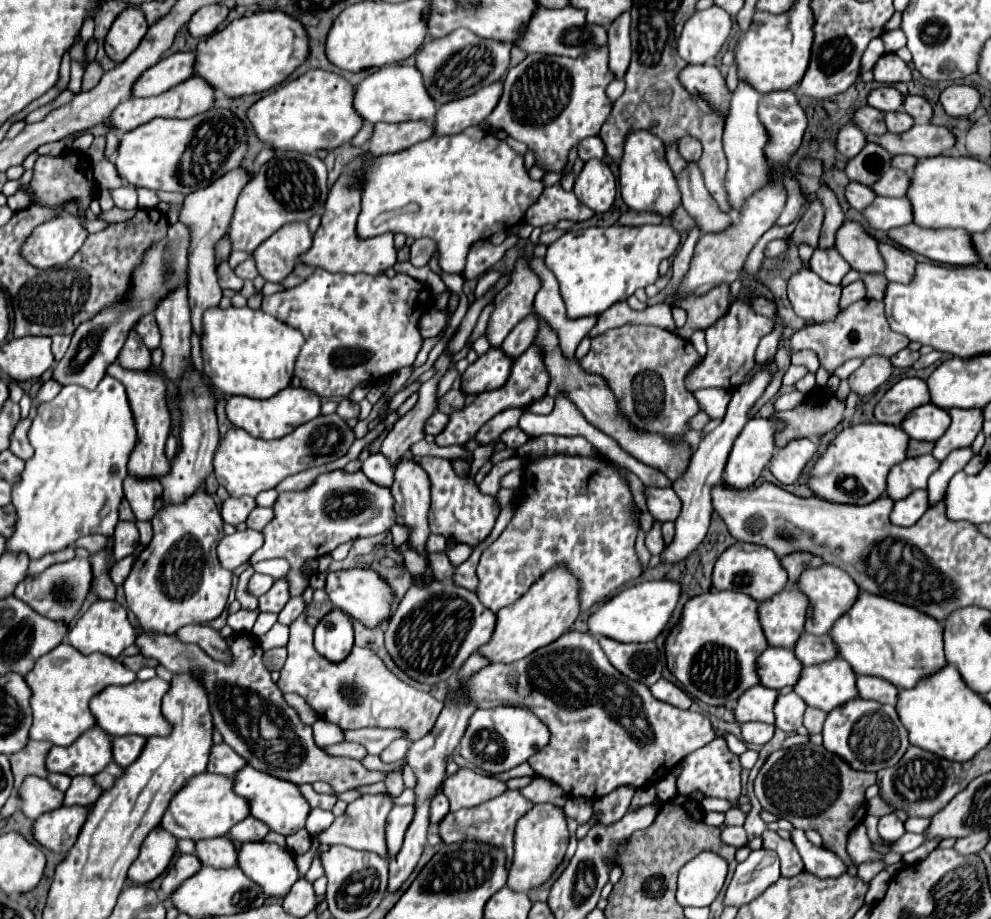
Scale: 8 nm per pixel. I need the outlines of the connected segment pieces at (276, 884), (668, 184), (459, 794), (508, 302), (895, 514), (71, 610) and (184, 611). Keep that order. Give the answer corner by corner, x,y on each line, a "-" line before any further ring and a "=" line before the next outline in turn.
270,842
242,844
238,866
250,880
260,884
266,896
284,898
300,878
294,854
=
644,130
628,134
624,144
624,156
620,160
620,194
630,210
650,212
664,218
674,216
682,198
676,178
666,162
664,144
658,136
652,136
650,132
=
460,768
456,774
448,776
442,784
444,794
450,800
450,810
460,810
460,808
472,808
478,806
500,792
506,790
506,784
494,776
478,774
468,768
=
520,256
510,270
510,282
496,294
494,312
488,322
488,340
494,348
502,344
508,332
524,320
534,306
534,296
542,288
540,276
532,270
530,260
=
916,490
904,500
898,500
894,504
890,518
892,518
892,524
896,526
912,526
924,516
926,510
928,510
928,492
=
74,558
70,562
64,564
54,564
50,568
46,568
42,574
38,576
28,576
26,580
22,580
16,590
14,596
20,598
22,602
30,604
38,614
46,616
46,618
58,618
58,620
66,620
72,622
76,612
80,610
84,598
88,596
88,588
92,582
92,570
90,570
90,562
84,558
=
200,488
200,492
196,492
186,502
160,508
160,512
152,518
152,528
154,536
150,544
140,552
128,578
122,584
126,604
136,616
138,630
142,634
174,634
186,624
206,624
218,618
220,612
226,608
228,592
232,586
232,572
220,568
216,556
216,544
222,538
222,516
214,500

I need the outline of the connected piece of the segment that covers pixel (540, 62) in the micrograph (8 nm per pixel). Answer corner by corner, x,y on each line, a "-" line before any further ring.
600,48
596,52
588,52
576,60
564,56
546,56
546,54
528,54
518,66
510,68
504,78
502,96
492,110
492,114
484,120
488,128
498,128
508,132
510,138
528,144
528,150
534,152
536,164
546,172
562,172
568,164
568,154
580,140
588,136
598,136
602,124
612,112
612,102
606,96
606,86
614,80
608,72
608,48

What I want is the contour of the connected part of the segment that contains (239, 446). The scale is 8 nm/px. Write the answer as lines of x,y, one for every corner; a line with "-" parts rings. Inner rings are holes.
338,414
316,416
310,422
300,424
292,434
278,440
252,438
242,428
230,428
218,444
214,454
214,474
220,486
228,490
230,496
256,496
260,490
270,490
280,484
286,476
308,470
312,466
328,464
344,456
354,442
352,428

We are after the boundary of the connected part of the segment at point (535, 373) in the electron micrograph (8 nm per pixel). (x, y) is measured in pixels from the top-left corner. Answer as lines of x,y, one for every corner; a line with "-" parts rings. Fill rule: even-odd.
530,346
522,356
518,356
514,360
510,378
504,386
490,390
490,392
482,392
474,398
474,402
470,406
464,406
462,410
452,412
448,426
444,428
444,432
440,432
436,436
436,444
438,446
450,446
450,444
462,446
462,444
466,444
468,440
472,440
476,436
476,432
482,428
482,424
488,422
492,416
496,416
508,408
526,408
530,404
542,400
546,396
546,388
548,388
548,372
544,368
544,362
540,360
540,350
536,346

